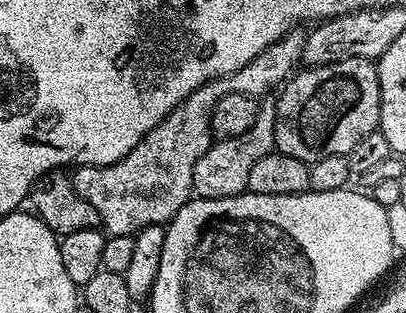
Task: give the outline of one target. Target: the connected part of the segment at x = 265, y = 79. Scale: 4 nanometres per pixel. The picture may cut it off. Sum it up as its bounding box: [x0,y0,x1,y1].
[71,28,307,235]

